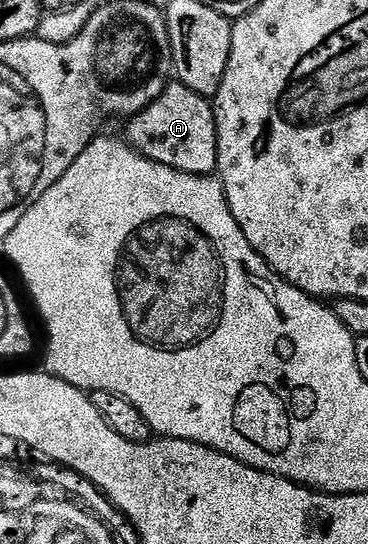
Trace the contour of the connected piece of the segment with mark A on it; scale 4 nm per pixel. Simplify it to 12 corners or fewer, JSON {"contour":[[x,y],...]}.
{"contour":[[177,82],[124,139],[184,174],[218,171],[214,105]]}

